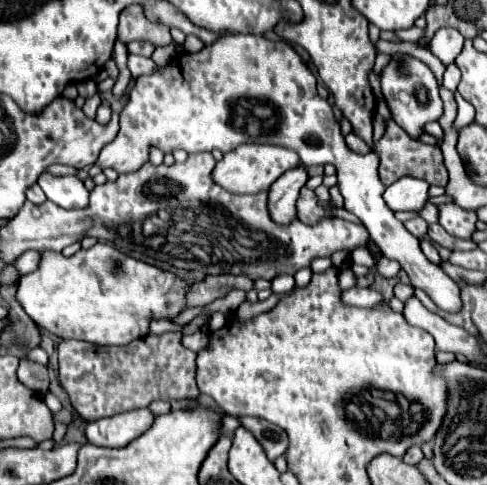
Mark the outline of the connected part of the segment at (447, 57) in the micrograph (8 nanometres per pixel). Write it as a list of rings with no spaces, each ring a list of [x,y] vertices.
[[[439,29],[439,33],[433,35],[429,49],[435,57],[441,59],[443,65],[449,65],[459,55],[463,47],[463,39],[465,37],[457,29]]]

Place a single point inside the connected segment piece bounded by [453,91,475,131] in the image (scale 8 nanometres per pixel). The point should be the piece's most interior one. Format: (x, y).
(465, 113)

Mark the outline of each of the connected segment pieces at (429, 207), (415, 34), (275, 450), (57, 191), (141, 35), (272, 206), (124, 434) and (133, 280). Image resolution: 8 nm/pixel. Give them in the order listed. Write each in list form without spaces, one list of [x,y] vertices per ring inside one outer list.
[[[427,203],[427,205],[419,211],[419,215],[421,215],[429,225],[433,225],[433,223],[439,221],[439,209],[437,209],[433,203]]]
[[[411,27],[411,29],[405,29],[405,31],[397,31],[397,37],[401,41],[411,41],[411,43],[419,43],[423,39],[423,29],[419,27]]]
[[[237,417],[241,421],[241,425],[251,431],[255,435],[255,439],[263,445],[263,451],[267,453],[267,457],[273,461],[275,457],[283,455],[287,449],[287,435],[281,427],[259,419],[259,417]]]
[[[43,173],[37,183],[47,195],[47,199],[63,209],[75,209],[75,207],[83,209],[89,203],[89,191],[77,177],[55,177]]]
[[[131,5],[131,7],[123,9],[123,13],[119,15],[117,35],[119,35],[119,41],[123,41],[123,43],[135,41],[135,39],[137,41],[141,41],[141,39],[151,41],[155,47],[163,47],[163,45],[173,43],[169,29],[147,21],[143,15],[143,9],[139,5]]]
[[[303,165],[283,173],[271,187],[269,187],[269,213],[271,219],[279,225],[289,225],[291,221],[297,219],[297,209],[295,203],[299,199],[299,189],[307,181],[307,169]]]
[[[133,409],[107,419],[91,421],[85,427],[87,443],[99,447],[123,447],[135,437],[143,435],[153,423],[153,413],[149,409]]]
[[[96,243],[91,249],[81,249],[73,257],[63,257],[55,251],[43,251],[39,269],[21,277],[17,301],[25,313],[45,331],[61,339],[79,339],[95,345],[127,345],[133,339],[149,335],[149,323],[155,319],[175,319],[187,309],[187,289],[191,283],[179,275],[143,261],[137,261],[109,243]]]

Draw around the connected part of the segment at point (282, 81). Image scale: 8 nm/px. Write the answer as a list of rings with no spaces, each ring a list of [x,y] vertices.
[[[229,35],[221,37],[213,45],[203,47],[199,53],[183,53],[175,57],[169,65],[159,67],[153,75],[141,75],[135,79],[127,103],[121,111],[121,129],[117,137],[103,147],[95,165],[105,169],[113,167],[117,173],[129,173],[139,169],[147,157],[149,147],[157,145],[163,153],[171,153],[173,149],[185,149],[187,153],[213,151],[219,149],[229,153],[243,143],[255,145],[277,145],[285,149],[293,149],[299,153],[299,159],[305,167],[311,165],[335,165],[339,189],[345,199],[345,209],[359,217],[367,227],[373,243],[381,249],[387,259],[395,259],[407,271],[413,289],[423,289],[441,309],[457,311],[461,307],[459,285],[435,263],[431,263],[419,245],[419,239],[411,235],[401,221],[393,215],[393,211],[383,201],[385,185],[379,179],[379,157],[371,151],[367,155],[353,153],[341,135],[341,127],[333,115],[333,107],[317,95],[317,79],[311,69],[301,61],[299,53],[283,41],[271,41],[257,35]]]

